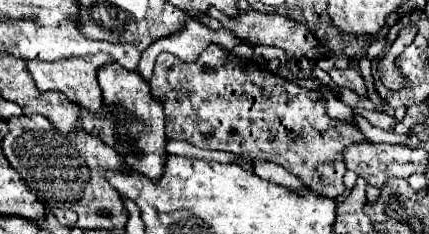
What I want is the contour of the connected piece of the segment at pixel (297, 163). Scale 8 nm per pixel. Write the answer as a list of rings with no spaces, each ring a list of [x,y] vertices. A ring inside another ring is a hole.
[[[209,44],[209,48],[201,52],[201,56],[193,62],[183,62],[181,58],[167,52],[159,54],[149,84],[155,96],[163,102],[165,134],[169,140],[181,138],[199,148],[225,150],[249,160],[271,160],[299,176],[307,188],[313,188],[323,196],[337,198],[345,194],[343,174],[347,172],[347,168],[343,162],[343,148],[365,138],[357,126],[331,120],[323,110],[319,92],[283,80],[269,70],[259,68],[257,64],[253,64],[253,60],[237,58],[217,44]]]

